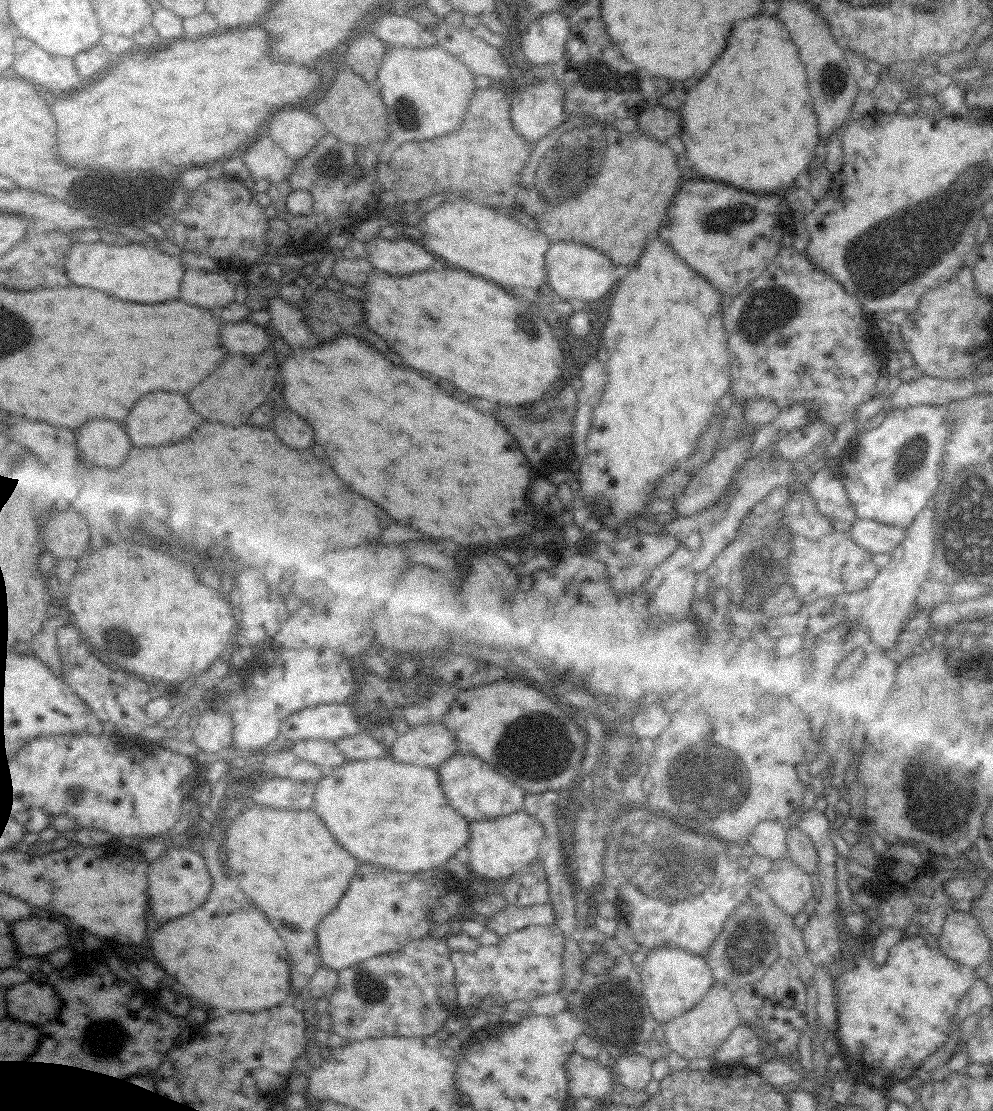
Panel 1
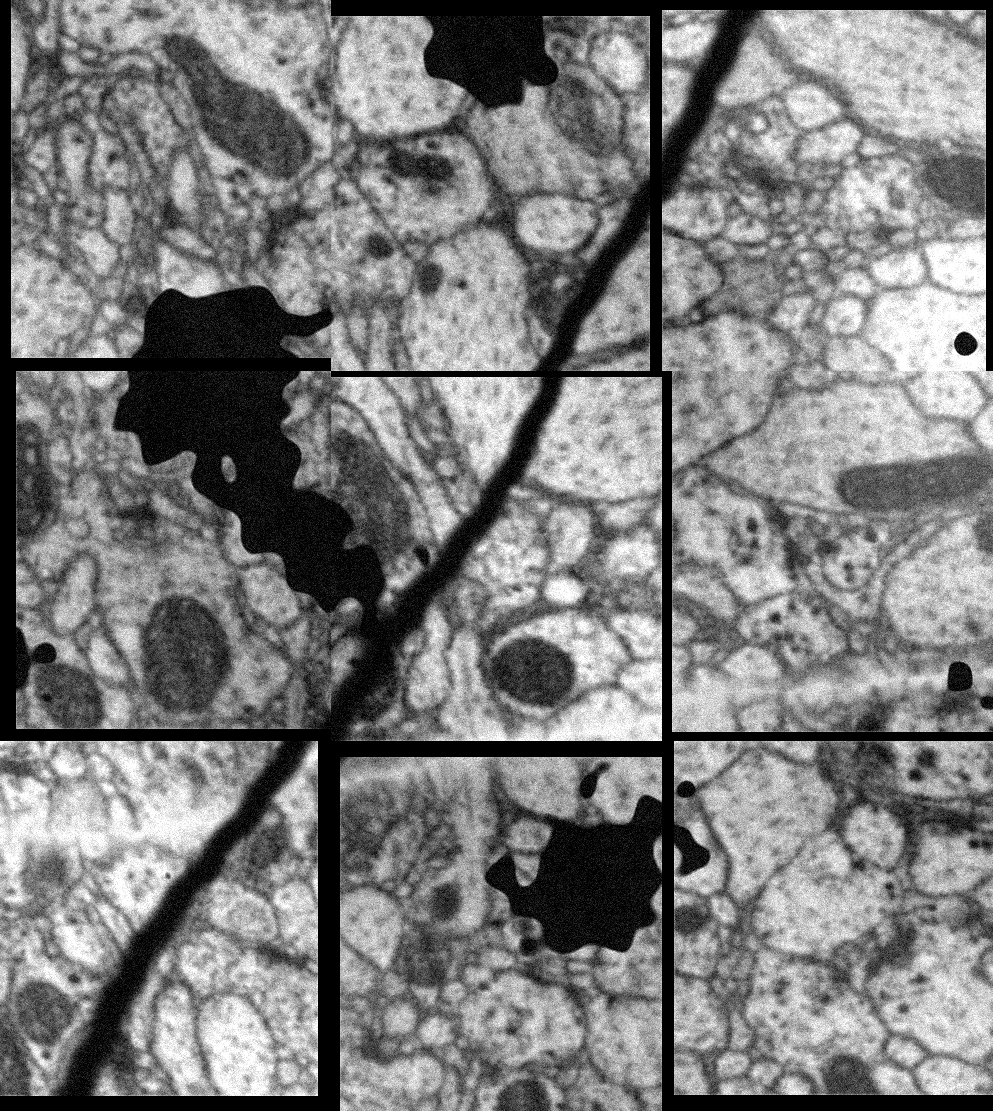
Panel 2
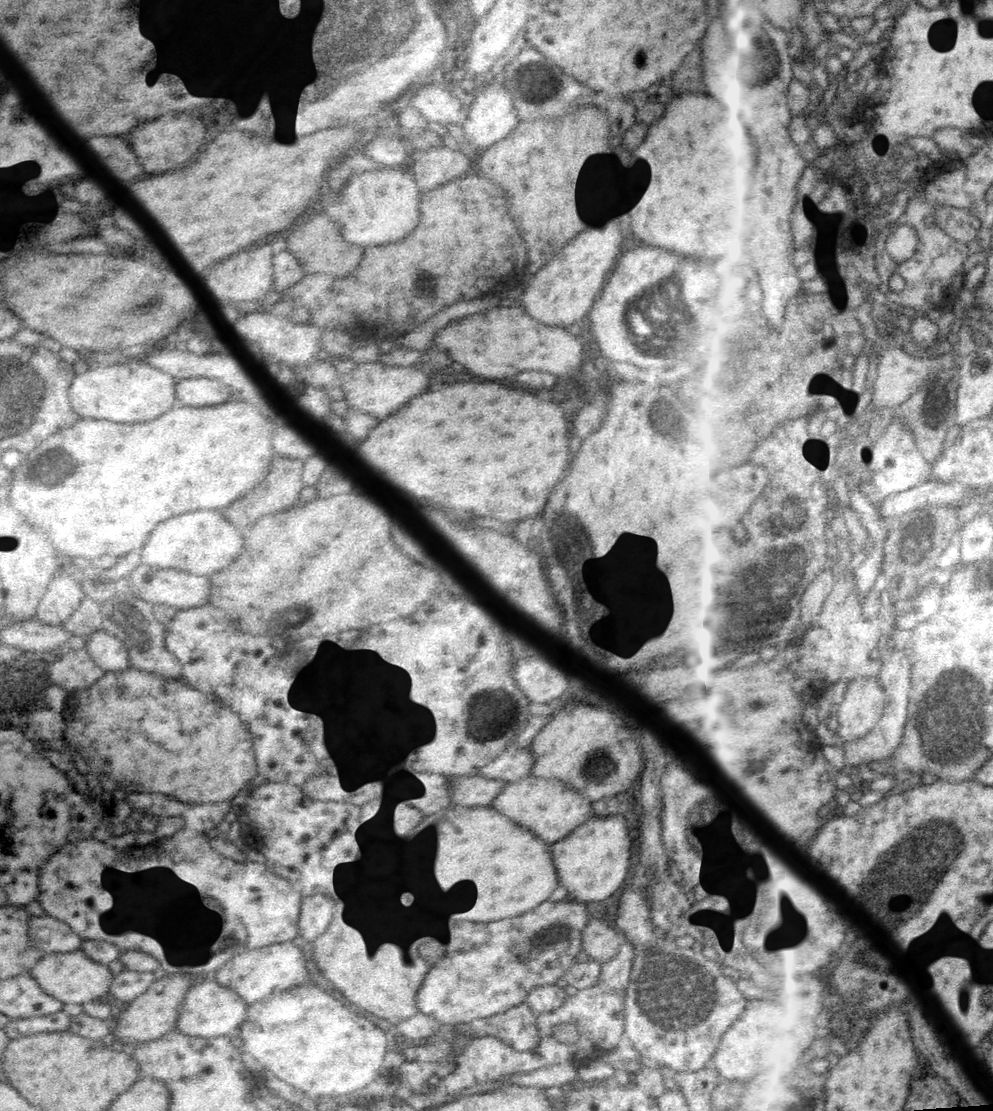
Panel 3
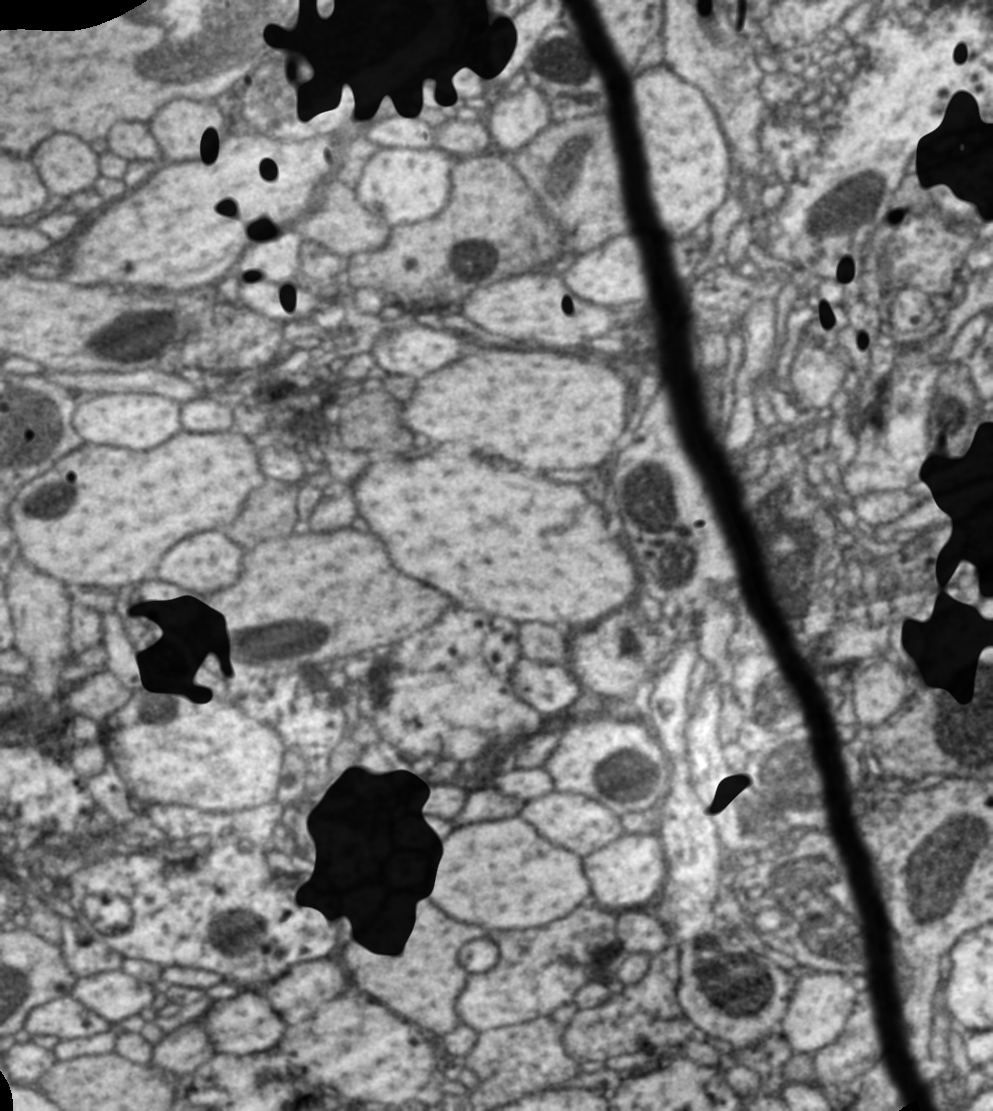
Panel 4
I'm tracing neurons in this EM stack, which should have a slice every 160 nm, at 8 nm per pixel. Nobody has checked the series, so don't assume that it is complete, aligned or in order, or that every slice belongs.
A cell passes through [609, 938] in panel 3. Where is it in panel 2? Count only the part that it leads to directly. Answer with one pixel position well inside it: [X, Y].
[527, 835]

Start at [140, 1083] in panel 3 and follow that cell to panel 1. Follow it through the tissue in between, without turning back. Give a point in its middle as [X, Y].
[35, 1003]

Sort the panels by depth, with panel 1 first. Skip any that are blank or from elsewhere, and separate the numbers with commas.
1, 2, 4, 3

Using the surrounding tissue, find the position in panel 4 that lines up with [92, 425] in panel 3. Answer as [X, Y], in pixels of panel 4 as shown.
[113, 449]

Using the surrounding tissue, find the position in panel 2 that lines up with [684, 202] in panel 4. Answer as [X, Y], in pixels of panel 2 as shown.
[366, 121]

